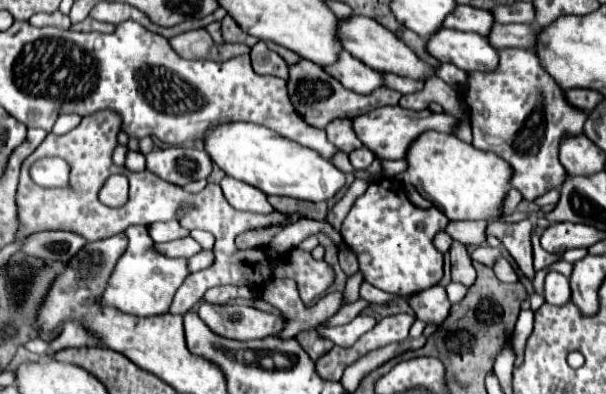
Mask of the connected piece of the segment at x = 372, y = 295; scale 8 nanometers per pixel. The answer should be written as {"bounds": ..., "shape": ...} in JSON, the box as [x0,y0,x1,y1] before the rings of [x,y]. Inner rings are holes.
{"bounds":[360,281,398,303],"shape":[[[363,281],[363,283],[360,286],[360,298],[370,302],[370,303],[388,303],[388,302],[394,302],[394,300],[398,300],[398,295],[394,294],[388,294],[371,284],[369,284],[366,281]]]}

